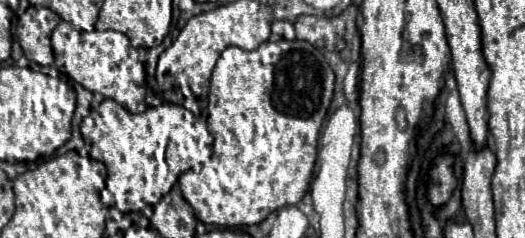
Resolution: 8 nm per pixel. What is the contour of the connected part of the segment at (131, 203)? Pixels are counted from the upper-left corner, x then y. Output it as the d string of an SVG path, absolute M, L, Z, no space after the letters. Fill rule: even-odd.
M103 100L99 104L99 108L93 108L89 112L89 116L83 120L80 132L89 146L90 156L107 166L105 188L100 193L102 203L117 208L123 214L143 212L147 206L155 206L173 188L173 184L177 182L181 172L187 172L193 166L207 162L212 156L213 136L209 134L205 122L199 122L183 106L169 104L169 102L157 107L148 107L143 113L131 114L129 110L119 106L115 100Z

